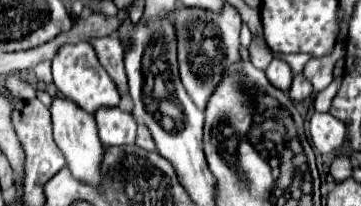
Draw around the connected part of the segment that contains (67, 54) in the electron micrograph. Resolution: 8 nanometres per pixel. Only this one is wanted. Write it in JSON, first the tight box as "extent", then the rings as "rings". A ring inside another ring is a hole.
{"extent":[53,41,121,113],"rings":[[[87,41],[69,43],[59,49],[59,53],[53,57],[53,83],[67,99],[87,109],[87,113],[95,113],[101,107],[115,107],[119,105],[121,99],[121,95],[115,89],[115,83],[111,81],[103,65],[99,65],[99,59],[95,57],[95,49],[91,49]]]}

